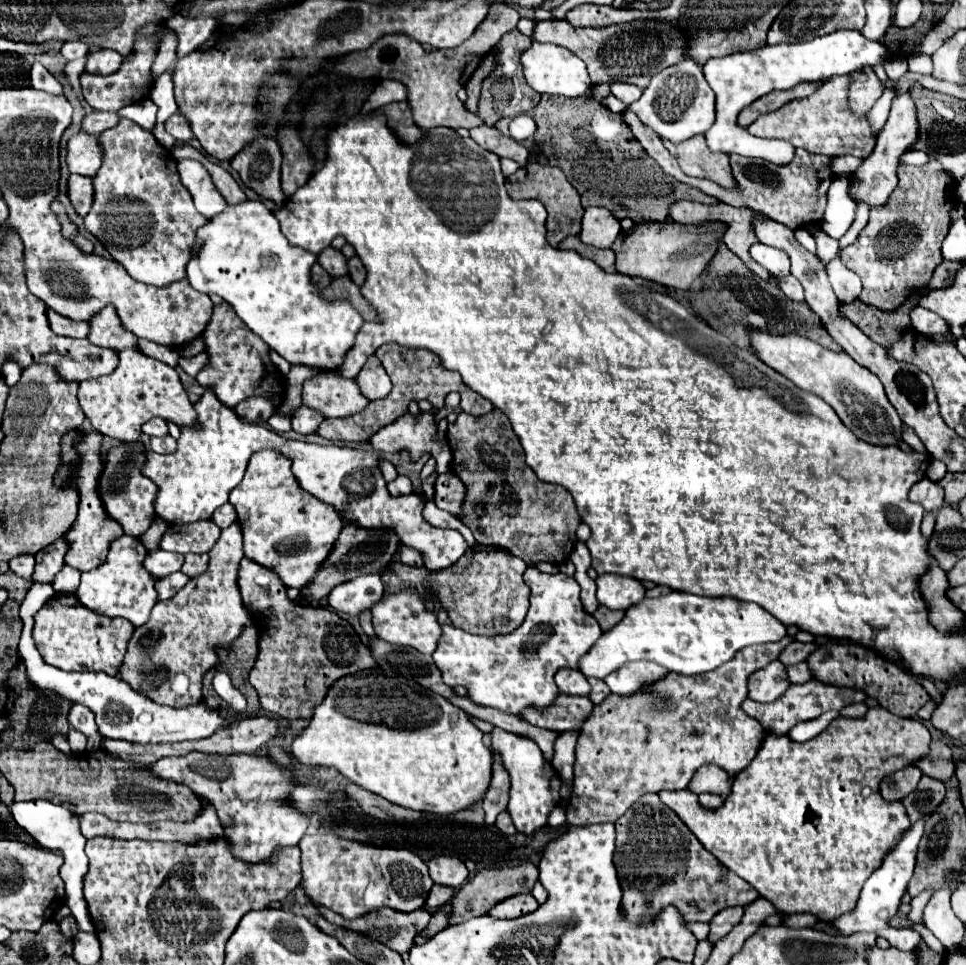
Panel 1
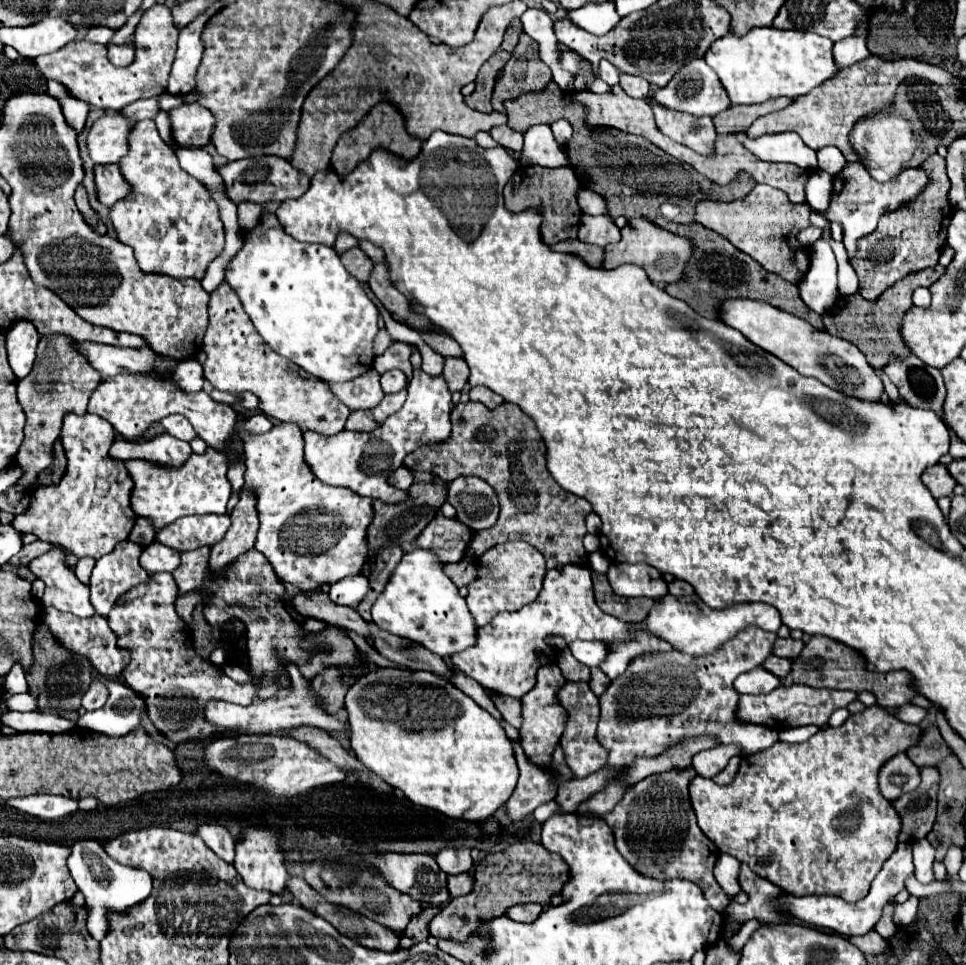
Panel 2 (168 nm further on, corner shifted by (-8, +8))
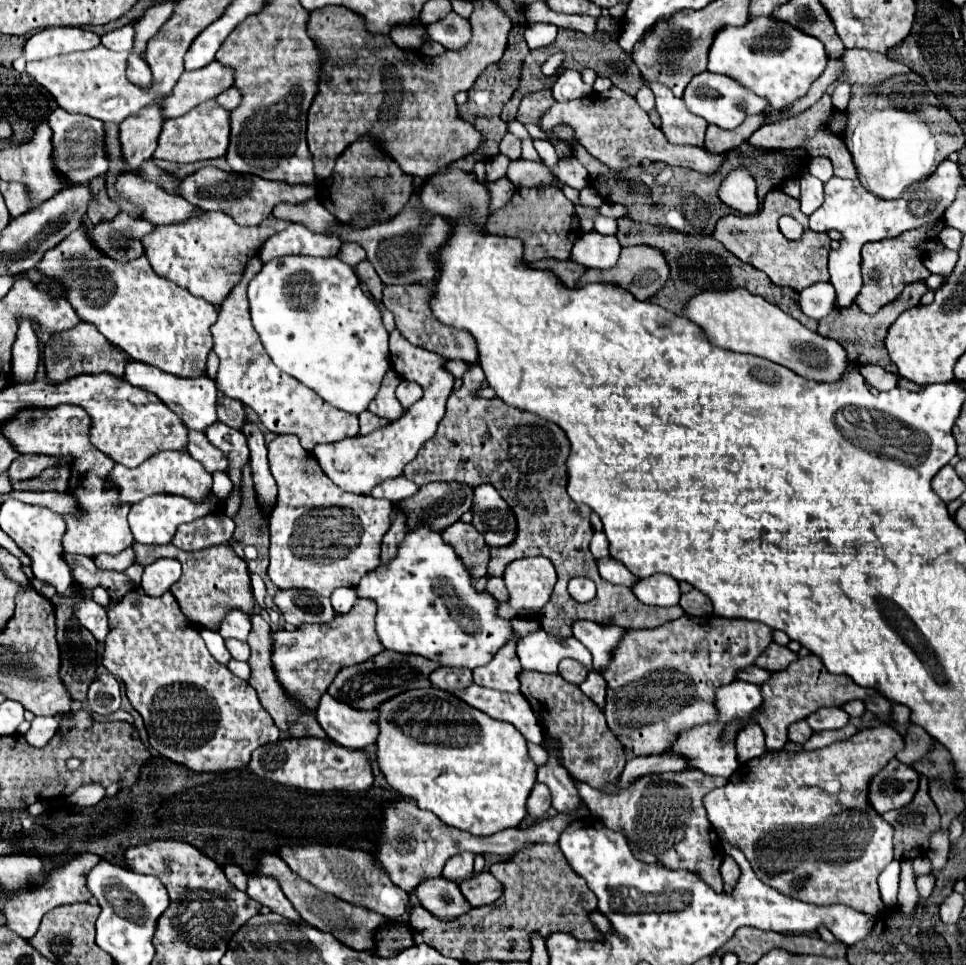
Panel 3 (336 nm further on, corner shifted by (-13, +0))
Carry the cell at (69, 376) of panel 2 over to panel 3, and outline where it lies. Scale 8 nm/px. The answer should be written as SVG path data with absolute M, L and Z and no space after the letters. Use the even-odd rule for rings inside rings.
M80 321L76 327L60 331L60 333L52 333L44 345L44 367L46 367L46 377L52 383L62 383L70 377L82 375L82 373L104 373L110 371L114 375L122 375L124 367L128 363L128 357L124 355L124 351L116 349L116 345L108 343L108 339L104 339L104 335L100 335L100 331L88 323L88 321Z

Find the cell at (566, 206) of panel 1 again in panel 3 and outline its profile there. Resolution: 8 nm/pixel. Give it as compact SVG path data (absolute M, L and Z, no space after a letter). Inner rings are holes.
M536 187L516 189L510 203L488 217L484 233L520 237L520 241L524 243L524 261L538 261L548 257L566 261L570 257L574 241L580 235L580 225L572 201L568 201L558 187Z

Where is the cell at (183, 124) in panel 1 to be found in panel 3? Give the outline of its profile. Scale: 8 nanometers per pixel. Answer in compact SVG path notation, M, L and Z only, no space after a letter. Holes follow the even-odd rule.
M214 99L198 105L194 111L168 119L164 123L164 131L160 133L158 147L154 151L154 159L174 161L174 163L194 163L204 159L224 157L230 143L230 111L220 107Z

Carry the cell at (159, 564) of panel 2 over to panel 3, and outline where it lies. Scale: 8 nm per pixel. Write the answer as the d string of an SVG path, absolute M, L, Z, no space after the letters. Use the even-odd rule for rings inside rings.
M158 559L152 565L144 567L140 589L146 595L158 597L170 589L172 583L180 579L180 563L176 559Z

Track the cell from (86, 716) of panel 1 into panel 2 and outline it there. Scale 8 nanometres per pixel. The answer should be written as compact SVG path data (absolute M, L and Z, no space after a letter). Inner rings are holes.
M93 681L89 691L83 695L83 709L85 711L95 711L99 707L103 707L107 701L107 689L103 683L99 681Z

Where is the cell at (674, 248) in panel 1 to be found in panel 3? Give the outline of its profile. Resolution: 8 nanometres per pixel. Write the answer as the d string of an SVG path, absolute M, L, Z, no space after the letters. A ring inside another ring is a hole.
M636 245L636 247L622 249L616 267L604 269L604 271L598 271L598 269L586 271L578 279L578 285L576 287L588 285L588 283L610 283L610 285L622 287L624 291L630 291L634 295L634 299L646 301L648 297L652 297L666 283L666 279L668 279L668 263L666 263L662 251L658 251L654 247L646 247L646 245Z

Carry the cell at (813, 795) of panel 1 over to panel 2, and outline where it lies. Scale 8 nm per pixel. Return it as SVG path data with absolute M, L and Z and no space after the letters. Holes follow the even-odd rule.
M871 705L863 713L849 715L849 719L843 725L839 725L839 727L825 727L817 735L813 735L811 739L807 739L803 743L783 743L783 741L777 741L767 751L759 751L755 755L745 755L741 759L739 771L737 771L737 775L735 775L735 779L733 779L731 785L719 787L711 779L705 779L705 777L695 775L691 779L689 799L691 799L691 805L695 809L695 815L697 815L697 821L699 821L701 831L719 847L719 851L723 851L727 855L733 855L741 863L749 865L749 869L753 873L757 873L757 875L769 879L771 883L779 885L785 893L795 895L795 897L803 897L803 895L837 895L837 897L841 897L845 901L859 901L859 899L863 899L867 895L871 881L875 879L877 871L881 871L881 867L887 861L887 857L895 851L897 837L899 837L899 831L901 831L899 813L895 811L895 807L891 807L891 801L883 799L883 795L879 791L879 783L877 783L879 771L881 771L881 767L891 757L895 757L899 753L905 753L907 747L911 747L913 743L917 743L921 739L921 733L923 731L921 731L919 725L903 723L895 715L887 713L887 709L877 707L877 705Z

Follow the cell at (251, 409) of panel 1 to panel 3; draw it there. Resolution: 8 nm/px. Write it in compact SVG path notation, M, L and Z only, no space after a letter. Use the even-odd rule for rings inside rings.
M220 393L218 395L218 419L220 419L220 423L224 423L232 429L240 429L244 423L242 403Z

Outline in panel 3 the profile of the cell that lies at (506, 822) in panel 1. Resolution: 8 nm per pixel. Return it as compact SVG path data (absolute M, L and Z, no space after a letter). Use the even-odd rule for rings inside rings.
M536 783L532 789L532 795L528 799L528 813L534 817L546 815L546 811L552 807L552 797L550 791L544 783Z

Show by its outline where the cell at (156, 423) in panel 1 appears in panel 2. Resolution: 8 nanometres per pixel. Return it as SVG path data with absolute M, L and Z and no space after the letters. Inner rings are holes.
M167 415L159 423L163 425L163 429L169 435L173 435L173 437L177 437L181 441L191 441L193 437L197 437L195 429L191 427L191 423L187 423L187 419L183 415Z

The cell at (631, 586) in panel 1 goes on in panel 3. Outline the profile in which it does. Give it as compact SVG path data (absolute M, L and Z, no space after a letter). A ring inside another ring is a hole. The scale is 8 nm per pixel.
M656 573L652 577L640 579L632 587L632 591L644 605L672 607L672 605L678 605L678 601L680 601L678 581L672 579L670 575L664 575L664 573Z

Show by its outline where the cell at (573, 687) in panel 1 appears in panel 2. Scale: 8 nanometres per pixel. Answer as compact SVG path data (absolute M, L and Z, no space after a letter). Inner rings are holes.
M561 649L559 657L557 657L557 667L561 669L561 673L567 681L589 681L591 679L589 667L583 667L583 663L579 663L571 655L569 649Z

